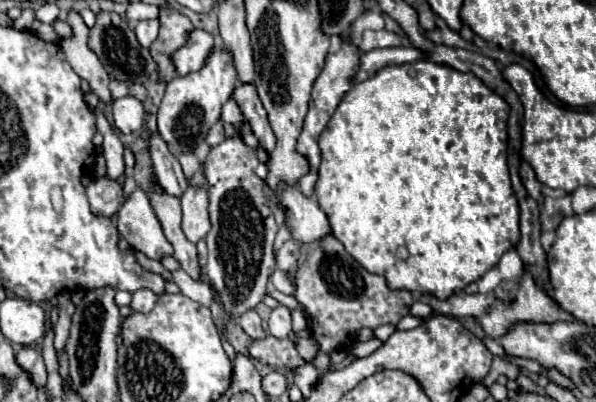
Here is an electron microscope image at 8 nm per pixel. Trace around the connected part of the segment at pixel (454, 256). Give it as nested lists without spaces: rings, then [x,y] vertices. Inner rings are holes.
[[[420,59],[414,63],[404,65],[392,65],[380,69],[374,77],[356,83],[340,101],[336,113],[332,115],[328,127],[320,135],[320,149],[322,149],[322,163],[318,167],[318,181],[316,181],[316,195],[318,205],[324,209],[332,235],[342,241],[346,251],[370,273],[382,275],[388,281],[390,289],[406,289],[406,291],[418,291],[428,293],[434,297],[450,297],[456,291],[462,291],[466,285],[478,281],[486,271],[490,271],[500,257],[518,245],[520,241],[520,229],[518,229],[518,217],[520,207],[518,199],[512,191],[510,173],[508,173],[508,135],[506,135],[506,123],[508,123],[510,107],[508,103],[496,95],[490,87],[486,87],[474,73],[462,73],[456,69],[448,69],[448,65],[438,65],[428,59]]]

